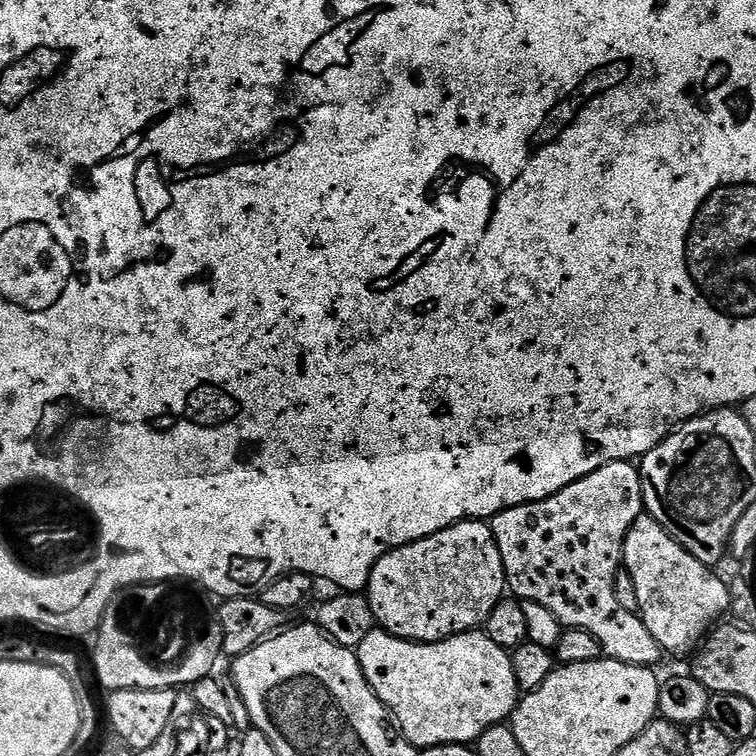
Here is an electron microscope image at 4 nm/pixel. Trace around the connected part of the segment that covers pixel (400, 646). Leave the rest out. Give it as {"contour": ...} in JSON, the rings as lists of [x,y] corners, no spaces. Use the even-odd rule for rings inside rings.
{"contour":[[[373,630],[370,634],[366,634],[366,638],[362,638],[359,648],[355,649],[355,654],[362,666],[362,674],[366,674],[366,682],[370,682],[374,694],[378,694],[380,701],[388,707],[391,719],[394,721],[399,735],[403,736],[405,740],[409,740],[413,746],[421,750],[430,746],[442,746],[443,744],[475,745],[480,735],[486,730],[490,730],[490,726],[503,724],[511,717],[522,695],[518,682],[514,678],[514,666],[512,665],[512,657],[509,649],[498,646],[498,642],[491,640],[487,631],[484,630],[463,632],[457,636],[451,636],[433,644],[418,644],[415,640],[403,640],[383,630]]]}

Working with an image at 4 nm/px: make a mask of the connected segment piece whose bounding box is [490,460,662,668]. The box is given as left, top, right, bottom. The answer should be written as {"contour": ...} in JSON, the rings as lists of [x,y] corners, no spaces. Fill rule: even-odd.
{"contour":[[[627,460],[610,462],[578,478],[578,482],[558,490],[558,494],[550,498],[502,510],[491,517],[490,523],[498,554],[502,554],[504,578],[511,595],[546,606],[564,628],[581,628],[594,634],[607,659],[643,668],[656,666],[662,653],[658,642],[654,642],[654,634],[650,634],[642,618],[626,610],[626,606],[618,602],[618,594],[614,594],[614,574],[622,567],[626,534],[644,511],[640,469]]]}

